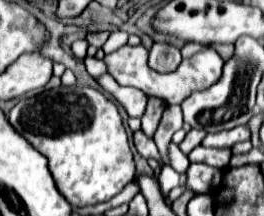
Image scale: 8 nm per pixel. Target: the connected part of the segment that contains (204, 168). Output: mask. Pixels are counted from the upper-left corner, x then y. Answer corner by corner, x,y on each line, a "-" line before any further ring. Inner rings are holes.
191,164
187,170
187,188
193,192
209,192
219,186
223,170
217,170
207,164

